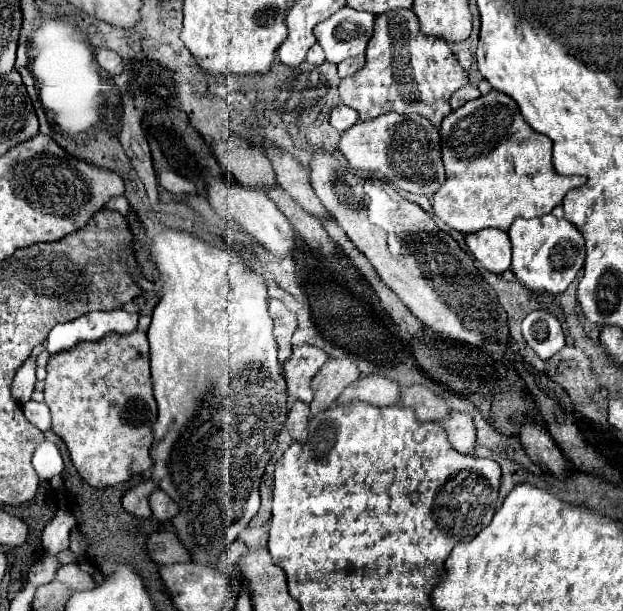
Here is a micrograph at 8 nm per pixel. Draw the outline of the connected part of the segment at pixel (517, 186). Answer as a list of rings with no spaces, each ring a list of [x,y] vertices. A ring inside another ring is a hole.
[[[495,89],[449,113],[443,119],[439,131],[447,181],[433,197],[433,213],[455,231],[473,233],[485,227],[497,227],[507,231],[515,217],[531,219],[547,215],[553,211],[553,207],[561,205],[567,191],[587,183],[587,179],[581,175],[557,173],[553,165],[551,141],[545,135],[533,131],[519,113],[519,105],[505,93],[499,93]]]

